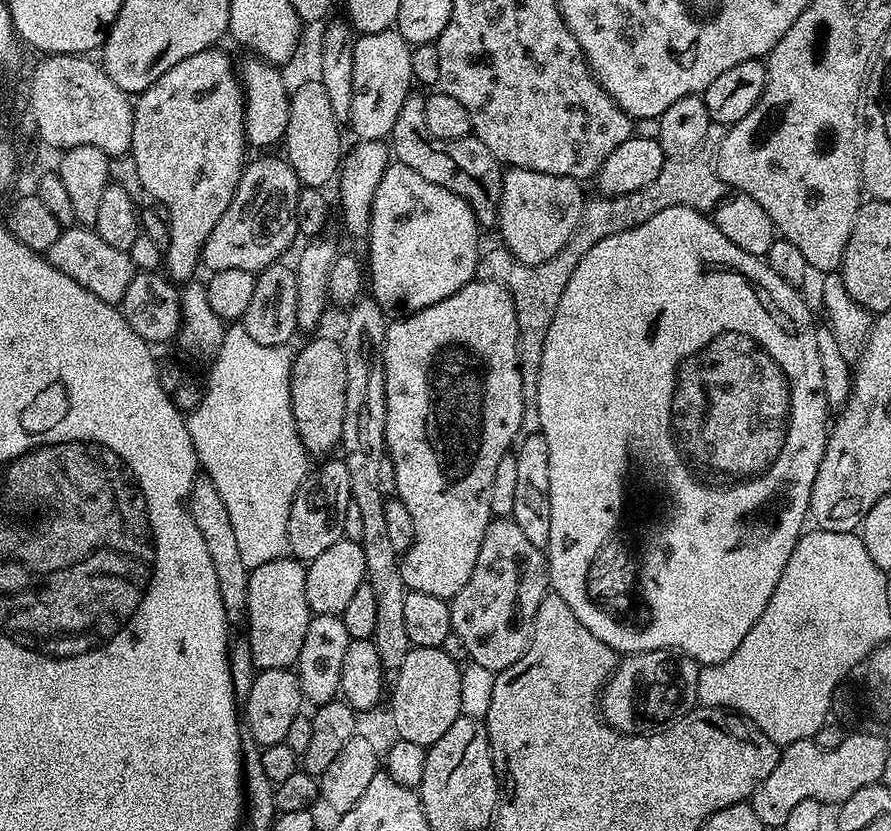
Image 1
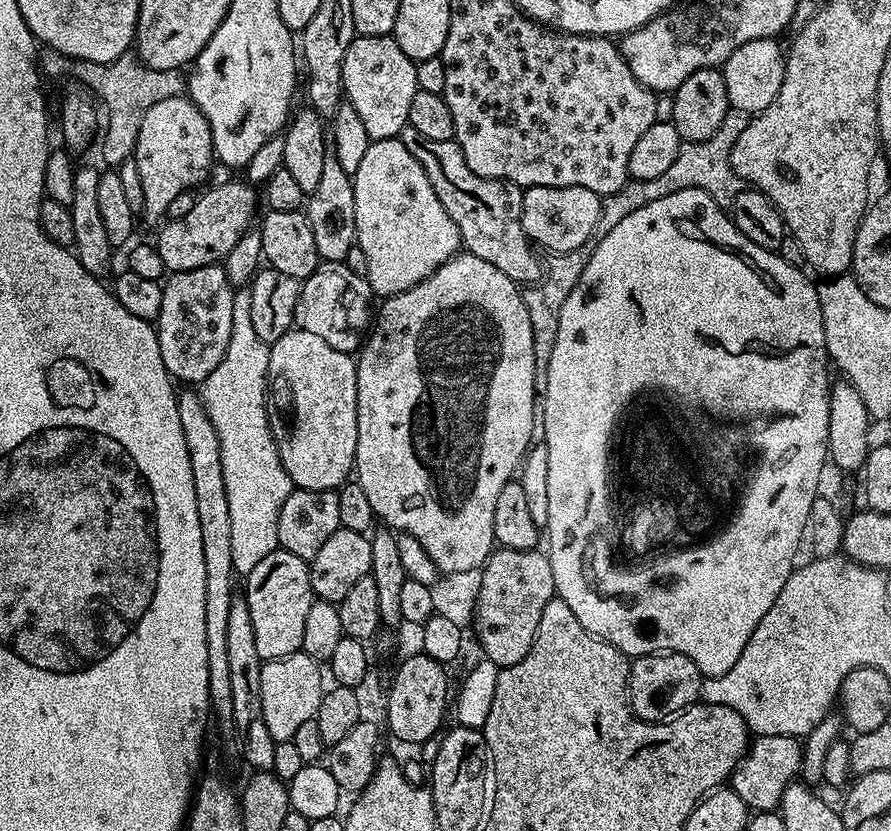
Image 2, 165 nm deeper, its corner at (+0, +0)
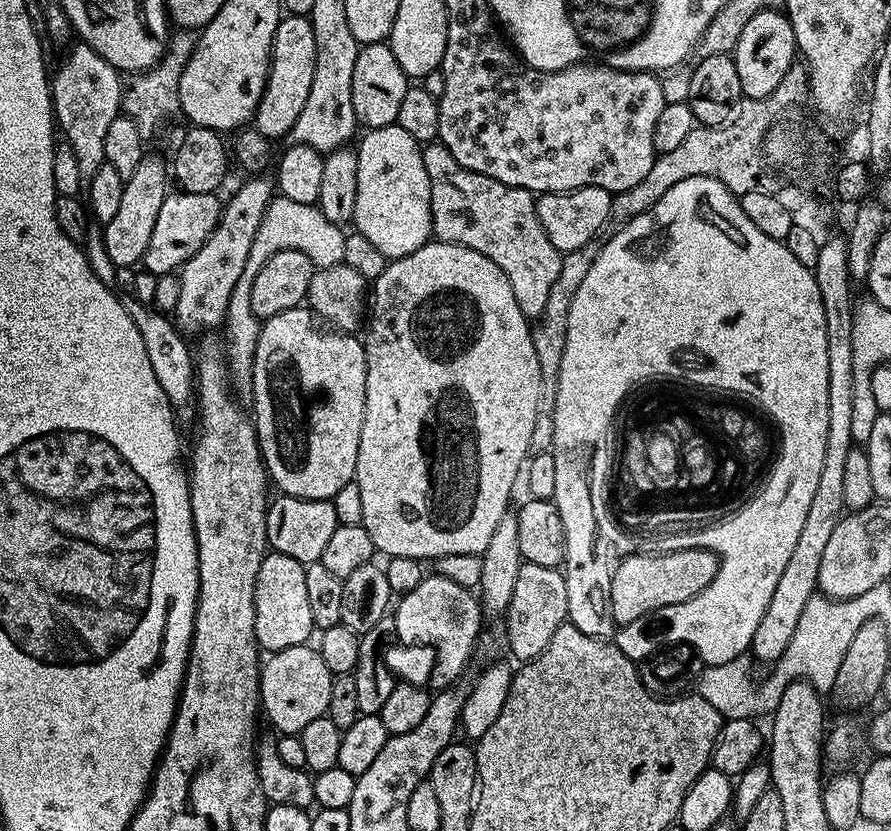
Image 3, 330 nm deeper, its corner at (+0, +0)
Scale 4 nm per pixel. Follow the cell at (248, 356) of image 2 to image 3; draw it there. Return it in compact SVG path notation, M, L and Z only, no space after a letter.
M276 194L268 203L266 214L258 226L258 234L254 234L254 242L250 245L250 255L246 257L246 267L230 293L230 306L226 306L224 324L228 328L228 356L226 363L230 373L230 384L235 395L248 398L252 395L252 359L258 346L258 334L262 321L250 307L250 289L254 287L254 278L258 278L258 270L274 258L282 250L302 250L312 257L313 269L334 267L344 263L346 242L345 229L341 225L330 222L326 214L315 204L293 202L292 199Z

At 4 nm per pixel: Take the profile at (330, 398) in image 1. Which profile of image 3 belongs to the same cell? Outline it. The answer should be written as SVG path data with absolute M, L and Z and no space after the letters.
M308 306L291 308L282 314L274 314L268 320L261 323L260 333L258 334L258 346L254 350L254 358L252 359L252 395L250 397L250 403L252 403L253 413L251 412L251 415L254 417L254 423L256 425L256 437L260 443L260 457L263 458L264 466L268 469L268 475L271 483L275 485L275 487L277 484L277 486L280 487L279 491L286 496L310 498L311 500L331 500L334 494L338 494L338 490L342 490L342 486L353 483L356 475L356 463L358 462L358 442L362 438L362 418L364 417L364 411L366 410L366 354L364 353L363 343L361 343L361 341L357 339L355 335L339 330L327 330L328 332L323 332L322 329L316 328L316 324L318 324L317 317L314 315L312 309Z

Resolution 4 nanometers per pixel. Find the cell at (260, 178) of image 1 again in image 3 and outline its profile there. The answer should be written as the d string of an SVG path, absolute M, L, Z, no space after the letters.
M181 190L169 191L158 210L158 219L154 222L154 230L150 234L150 242L142 257L143 271L152 272L157 277L175 273L210 238L214 226L220 221L222 200L216 192L194 194Z

